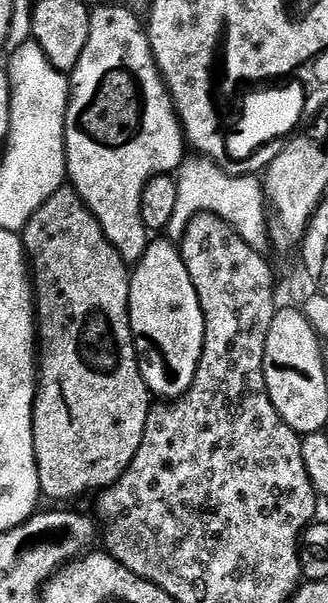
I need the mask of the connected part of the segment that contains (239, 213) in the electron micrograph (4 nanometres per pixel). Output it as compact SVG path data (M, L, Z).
M182 172L176 183L178 185L176 208L170 225L167 226L168 236L175 241L183 238L188 223L199 213L213 213L222 218L234 228L236 234L241 236L247 244L257 242L257 223L266 218L267 202L265 189L262 182L255 175L233 175L227 183L201 183L196 187L193 177L189 173Z

